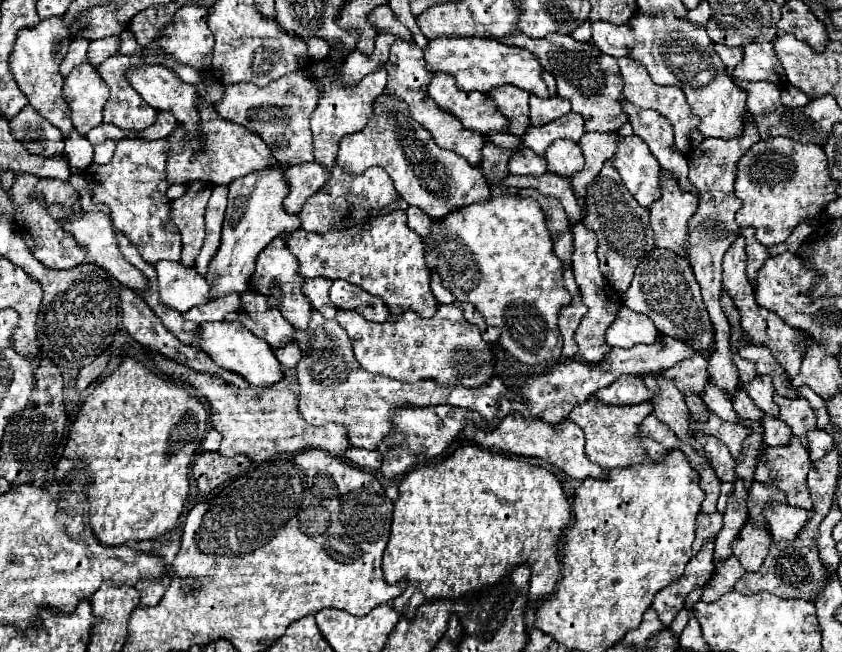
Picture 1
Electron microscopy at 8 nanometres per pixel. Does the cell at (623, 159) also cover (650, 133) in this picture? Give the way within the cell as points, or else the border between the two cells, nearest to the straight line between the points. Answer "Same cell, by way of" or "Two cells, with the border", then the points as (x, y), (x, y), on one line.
Two cells, with the border (634, 134), (646, 142), (654, 158), (658, 160), (661, 169)

